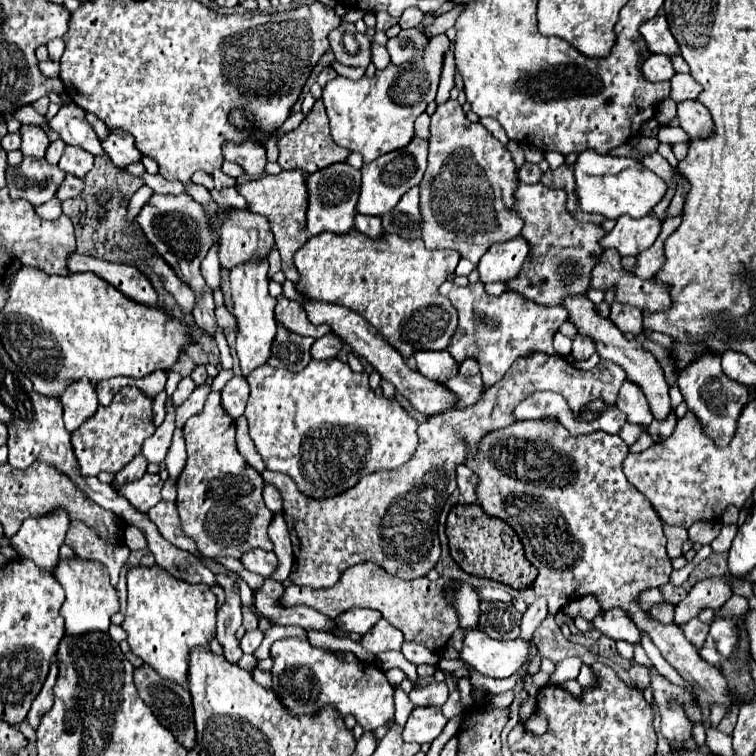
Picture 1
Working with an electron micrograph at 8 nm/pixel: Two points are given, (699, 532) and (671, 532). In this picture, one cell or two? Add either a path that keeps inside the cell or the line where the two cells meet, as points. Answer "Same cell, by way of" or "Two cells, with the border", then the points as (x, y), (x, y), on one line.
Two cells, with the border (683, 556), (682, 548), (684, 543), (686, 543), (688, 540), (688, 529)

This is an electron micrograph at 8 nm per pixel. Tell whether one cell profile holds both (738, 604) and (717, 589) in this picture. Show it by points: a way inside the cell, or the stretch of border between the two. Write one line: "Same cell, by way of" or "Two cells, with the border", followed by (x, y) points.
Two cells, with the border (716, 613), (720, 611), (720, 609), (722, 609), (722, 607), (726, 604), (726, 601), (728, 601), (728, 599), (733, 595)

